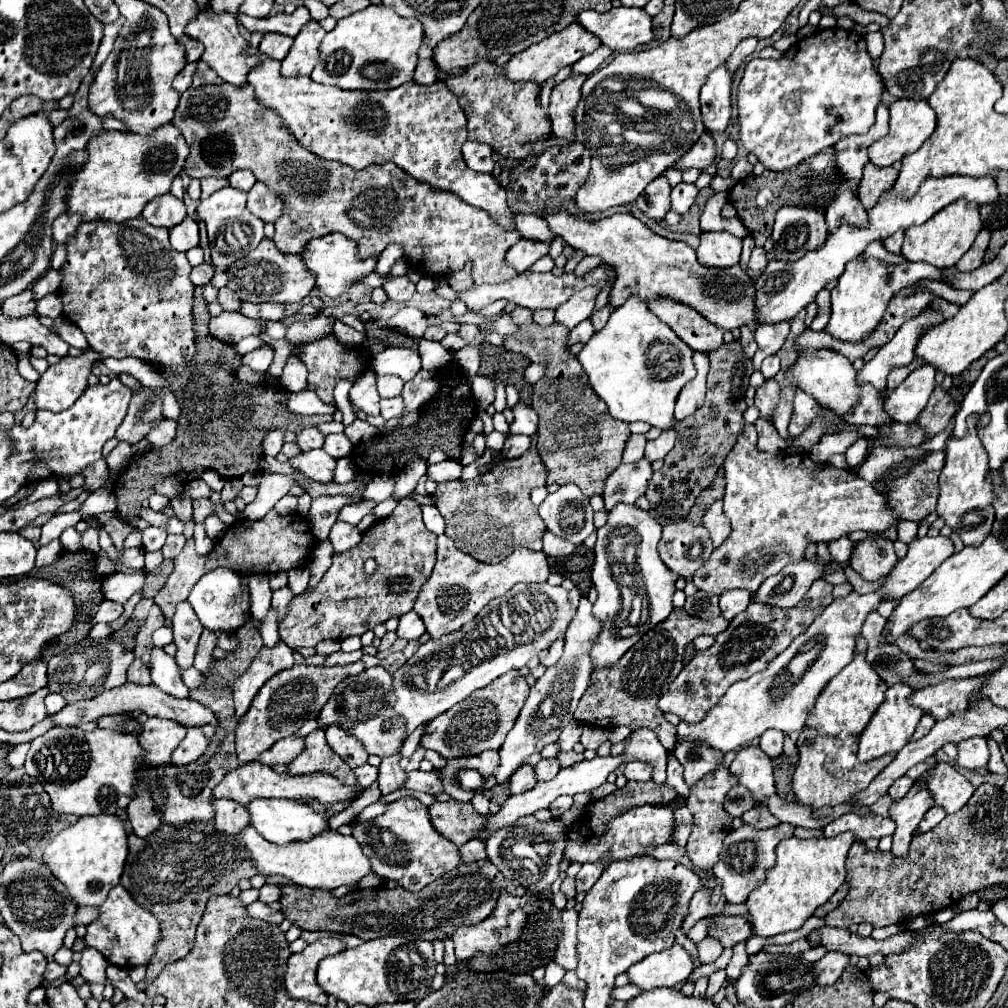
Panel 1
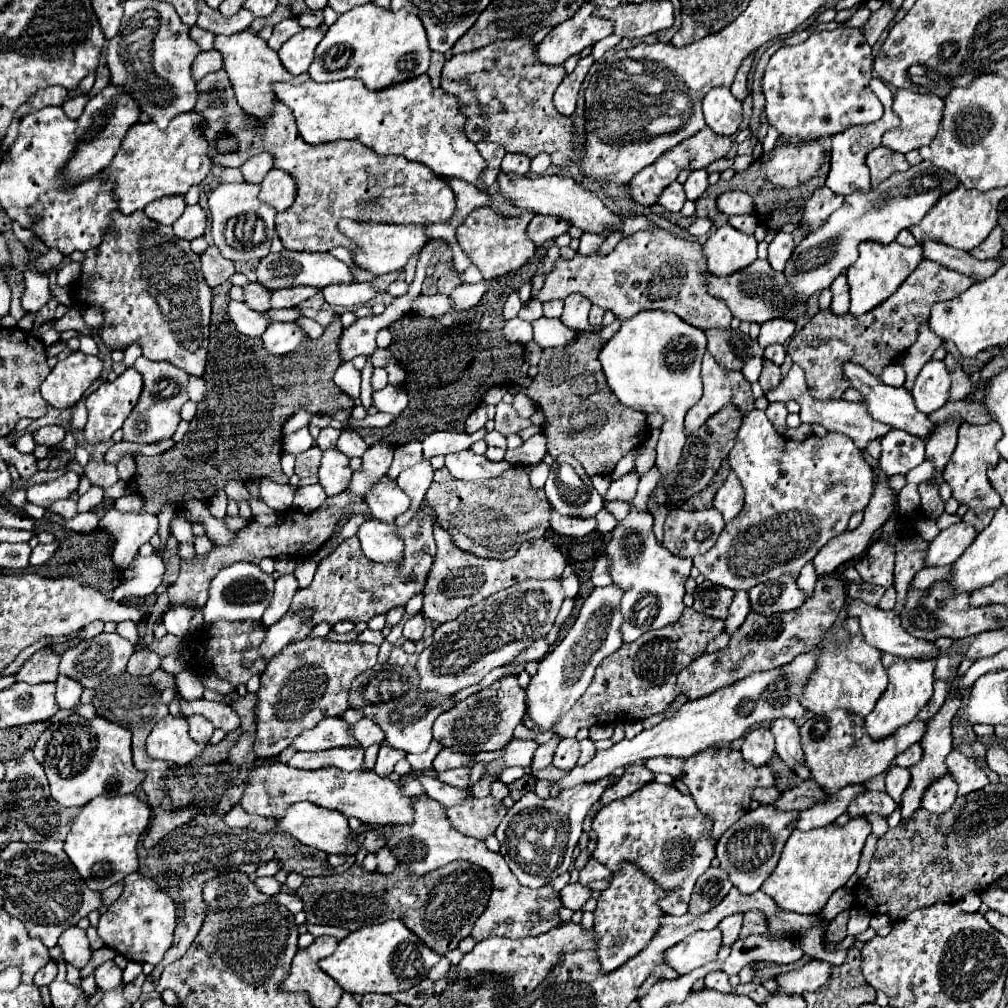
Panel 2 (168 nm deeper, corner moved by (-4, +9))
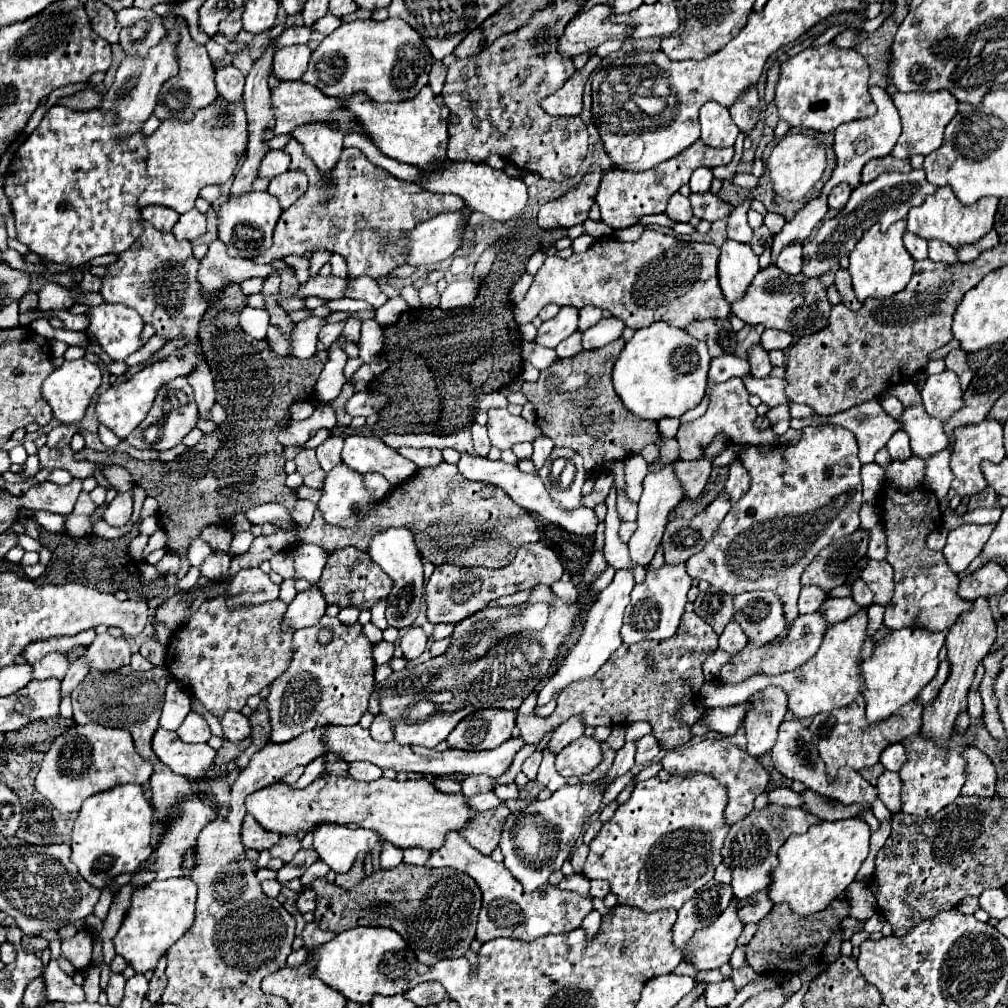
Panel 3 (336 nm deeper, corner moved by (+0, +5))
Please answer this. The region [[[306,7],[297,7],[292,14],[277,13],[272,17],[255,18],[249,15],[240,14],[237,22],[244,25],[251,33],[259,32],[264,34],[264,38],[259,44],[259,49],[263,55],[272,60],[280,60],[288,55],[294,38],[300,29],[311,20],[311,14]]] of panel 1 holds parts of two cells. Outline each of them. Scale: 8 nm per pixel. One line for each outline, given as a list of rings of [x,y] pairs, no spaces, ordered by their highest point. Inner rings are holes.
[[[297,7],[292,14],[277,13],[272,17],[255,18],[249,15],[240,14],[237,16],[237,22],[244,25],[251,33],[259,32],[262,34],[276,33],[287,35],[290,38],[296,38],[300,29],[311,20],[311,14],[306,7]]]
[[[267,33],[263,37],[259,44],[259,49],[261,49],[263,55],[270,57],[272,60],[280,60],[282,62],[282,59],[288,55],[294,38],[276,33]]]

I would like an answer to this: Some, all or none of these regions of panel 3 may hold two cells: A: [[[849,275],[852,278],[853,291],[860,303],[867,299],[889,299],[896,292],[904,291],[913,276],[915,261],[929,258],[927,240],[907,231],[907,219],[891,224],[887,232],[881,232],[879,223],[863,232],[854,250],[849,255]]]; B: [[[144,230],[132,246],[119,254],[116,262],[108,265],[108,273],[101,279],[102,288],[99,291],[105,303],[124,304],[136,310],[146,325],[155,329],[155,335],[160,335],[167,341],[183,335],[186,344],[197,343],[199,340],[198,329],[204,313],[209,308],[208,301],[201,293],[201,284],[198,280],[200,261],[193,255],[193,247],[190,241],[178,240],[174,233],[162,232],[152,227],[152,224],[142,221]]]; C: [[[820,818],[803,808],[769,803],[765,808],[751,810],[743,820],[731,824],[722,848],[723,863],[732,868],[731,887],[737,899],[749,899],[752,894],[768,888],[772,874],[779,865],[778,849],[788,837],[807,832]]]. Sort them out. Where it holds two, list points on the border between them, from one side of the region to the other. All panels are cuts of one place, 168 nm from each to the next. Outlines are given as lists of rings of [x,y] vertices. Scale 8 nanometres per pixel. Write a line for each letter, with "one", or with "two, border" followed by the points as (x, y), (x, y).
A: two, border (906, 230), (902, 236), (902, 241), (907, 252), (915, 260)
B: one
C: one

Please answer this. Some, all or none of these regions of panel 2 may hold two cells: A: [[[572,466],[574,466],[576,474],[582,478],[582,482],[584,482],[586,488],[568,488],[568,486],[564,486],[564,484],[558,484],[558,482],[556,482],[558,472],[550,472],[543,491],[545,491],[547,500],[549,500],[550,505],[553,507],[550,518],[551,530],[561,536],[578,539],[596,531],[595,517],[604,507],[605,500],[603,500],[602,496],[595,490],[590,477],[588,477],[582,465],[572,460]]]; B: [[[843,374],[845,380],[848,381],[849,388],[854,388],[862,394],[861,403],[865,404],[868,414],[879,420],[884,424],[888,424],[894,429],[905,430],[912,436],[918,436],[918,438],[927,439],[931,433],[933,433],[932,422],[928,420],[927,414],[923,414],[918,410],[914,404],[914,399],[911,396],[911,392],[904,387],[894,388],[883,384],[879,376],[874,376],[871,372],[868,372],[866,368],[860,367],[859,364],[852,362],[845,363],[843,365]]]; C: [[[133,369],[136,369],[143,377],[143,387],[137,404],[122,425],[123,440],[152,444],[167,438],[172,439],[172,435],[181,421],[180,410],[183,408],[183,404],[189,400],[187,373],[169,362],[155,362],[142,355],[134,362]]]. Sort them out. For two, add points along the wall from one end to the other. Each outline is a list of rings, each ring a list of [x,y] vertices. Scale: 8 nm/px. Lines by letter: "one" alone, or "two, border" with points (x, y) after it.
A: two, border (553, 511), (563, 515), (574, 515), (586, 519), (589, 517), (594, 518)
B: one
C: one

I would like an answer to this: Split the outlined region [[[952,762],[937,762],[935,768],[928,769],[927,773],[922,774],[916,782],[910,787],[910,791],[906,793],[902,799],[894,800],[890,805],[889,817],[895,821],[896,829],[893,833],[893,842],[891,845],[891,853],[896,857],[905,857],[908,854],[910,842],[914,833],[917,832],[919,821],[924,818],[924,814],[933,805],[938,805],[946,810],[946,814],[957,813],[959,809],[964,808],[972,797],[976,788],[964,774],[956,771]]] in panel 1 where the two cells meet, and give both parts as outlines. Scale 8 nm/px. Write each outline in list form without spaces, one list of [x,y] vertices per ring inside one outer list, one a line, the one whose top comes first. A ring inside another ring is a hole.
[[[937,762],[935,764],[935,768],[932,769],[931,775],[927,778],[927,787],[928,790],[934,796],[934,803],[939,807],[943,807],[946,810],[946,814],[957,813],[959,809],[964,808],[964,805],[968,803],[970,797],[972,797],[976,788],[966,777],[964,774],[956,771],[953,767],[952,762]]]
[[[928,769],[927,773],[922,774],[922,777],[913,783],[905,797],[894,800],[889,807],[889,817],[896,824],[891,845],[891,853],[896,857],[905,857],[908,854],[910,842],[918,830],[919,821],[924,818],[926,811],[935,805],[934,796],[927,787],[927,778],[931,773],[932,769]]]

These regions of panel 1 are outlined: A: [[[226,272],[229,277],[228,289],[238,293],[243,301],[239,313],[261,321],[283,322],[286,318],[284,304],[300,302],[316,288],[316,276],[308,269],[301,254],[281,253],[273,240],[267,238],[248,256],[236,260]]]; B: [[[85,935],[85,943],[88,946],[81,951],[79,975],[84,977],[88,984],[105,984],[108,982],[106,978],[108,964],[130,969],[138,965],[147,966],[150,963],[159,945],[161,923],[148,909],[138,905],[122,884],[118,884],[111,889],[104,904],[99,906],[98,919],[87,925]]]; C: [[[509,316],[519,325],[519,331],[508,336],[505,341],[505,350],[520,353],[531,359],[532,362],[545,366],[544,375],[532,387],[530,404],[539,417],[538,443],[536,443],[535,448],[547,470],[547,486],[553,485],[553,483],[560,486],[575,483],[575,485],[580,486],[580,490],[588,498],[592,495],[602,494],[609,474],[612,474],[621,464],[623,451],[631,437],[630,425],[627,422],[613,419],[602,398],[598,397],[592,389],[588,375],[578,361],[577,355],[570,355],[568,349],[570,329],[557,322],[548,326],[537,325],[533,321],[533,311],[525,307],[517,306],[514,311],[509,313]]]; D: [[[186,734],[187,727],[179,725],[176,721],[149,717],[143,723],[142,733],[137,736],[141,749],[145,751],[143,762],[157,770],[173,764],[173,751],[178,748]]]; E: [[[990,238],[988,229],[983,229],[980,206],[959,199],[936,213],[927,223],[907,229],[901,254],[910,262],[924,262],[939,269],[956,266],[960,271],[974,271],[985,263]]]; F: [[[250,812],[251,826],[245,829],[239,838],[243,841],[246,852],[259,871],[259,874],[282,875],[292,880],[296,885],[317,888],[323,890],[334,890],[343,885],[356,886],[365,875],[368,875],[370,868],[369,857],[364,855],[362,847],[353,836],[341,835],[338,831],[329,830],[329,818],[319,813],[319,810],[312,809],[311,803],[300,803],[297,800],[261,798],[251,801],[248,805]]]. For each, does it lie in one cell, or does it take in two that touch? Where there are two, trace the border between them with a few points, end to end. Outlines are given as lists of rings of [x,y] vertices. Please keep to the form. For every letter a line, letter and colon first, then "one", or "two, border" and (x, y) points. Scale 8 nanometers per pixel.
A: two, border (243, 302), (276, 301), (283, 304)
B: two, border (88, 946), (95, 948), (108, 963)
C: one
D: one
E: two, border (982, 228), (971, 246), (955, 263), (956, 265)
F: two, border (250, 826), (265, 839), (281, 845), (310, 840), (324, 830), (328, 830)

